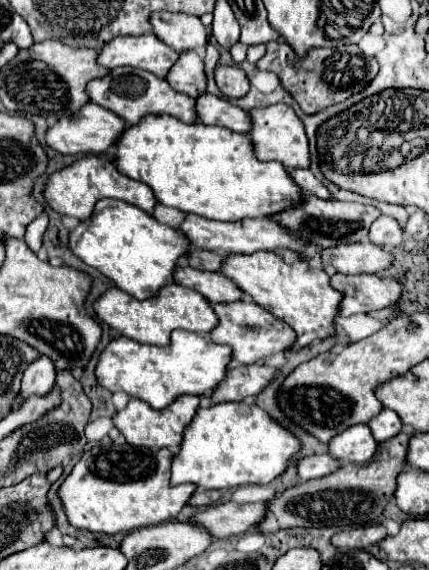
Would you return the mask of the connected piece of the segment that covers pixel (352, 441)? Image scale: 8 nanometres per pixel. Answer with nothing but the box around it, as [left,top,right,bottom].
[329,425,377,463]

